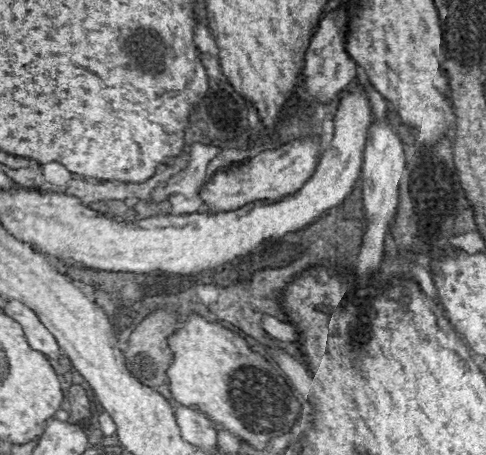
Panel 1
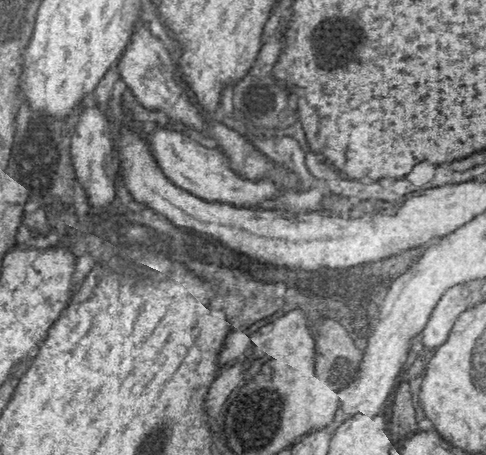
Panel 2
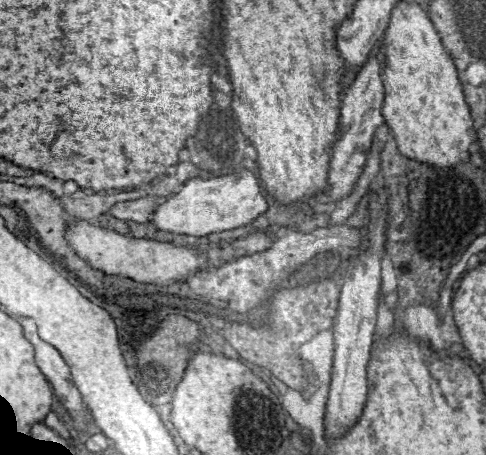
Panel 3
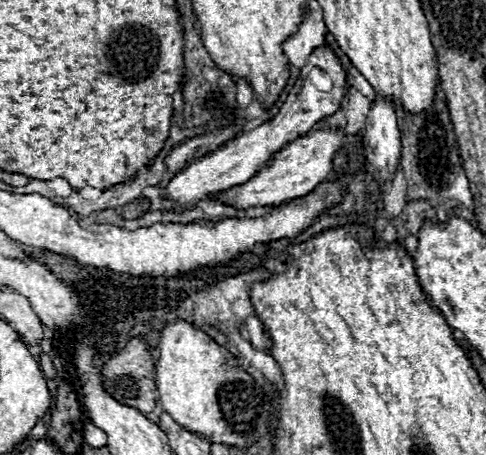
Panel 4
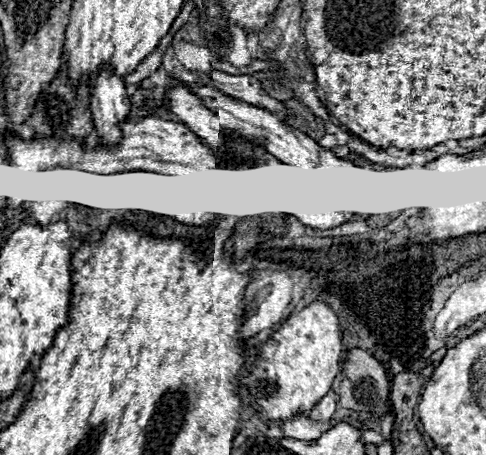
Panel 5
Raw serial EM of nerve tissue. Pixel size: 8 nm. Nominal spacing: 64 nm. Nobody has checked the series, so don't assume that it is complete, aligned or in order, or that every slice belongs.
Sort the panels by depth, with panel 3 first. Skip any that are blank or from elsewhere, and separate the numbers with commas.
3, 1, 2, 4, 5

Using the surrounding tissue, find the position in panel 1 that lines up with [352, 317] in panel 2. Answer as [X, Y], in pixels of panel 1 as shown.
[124, 318]

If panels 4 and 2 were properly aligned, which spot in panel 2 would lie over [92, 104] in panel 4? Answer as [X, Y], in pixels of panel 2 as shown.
[387, 91]

